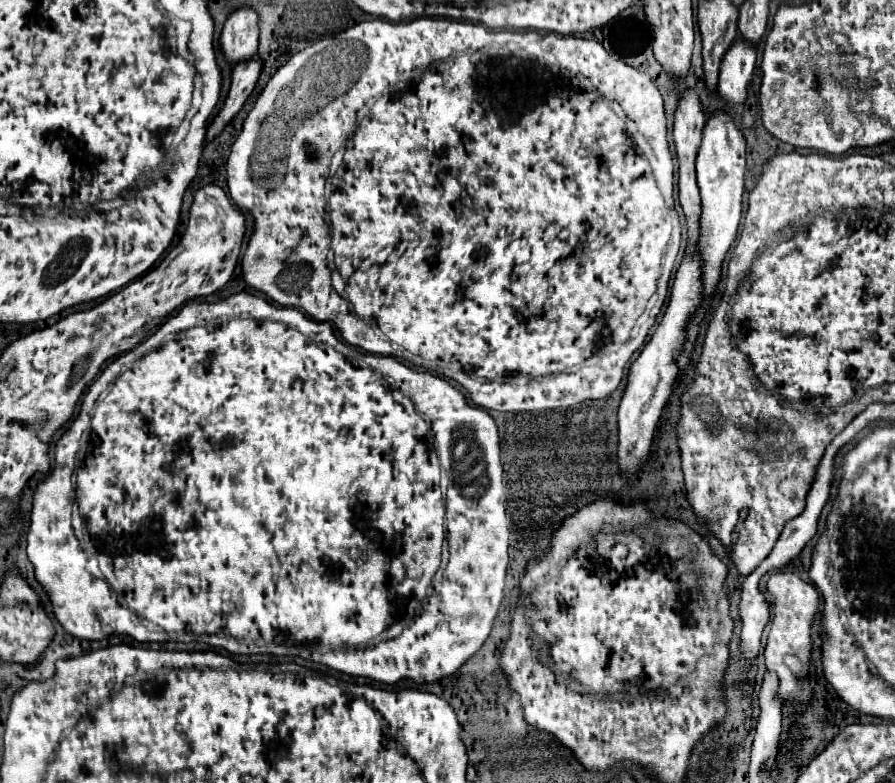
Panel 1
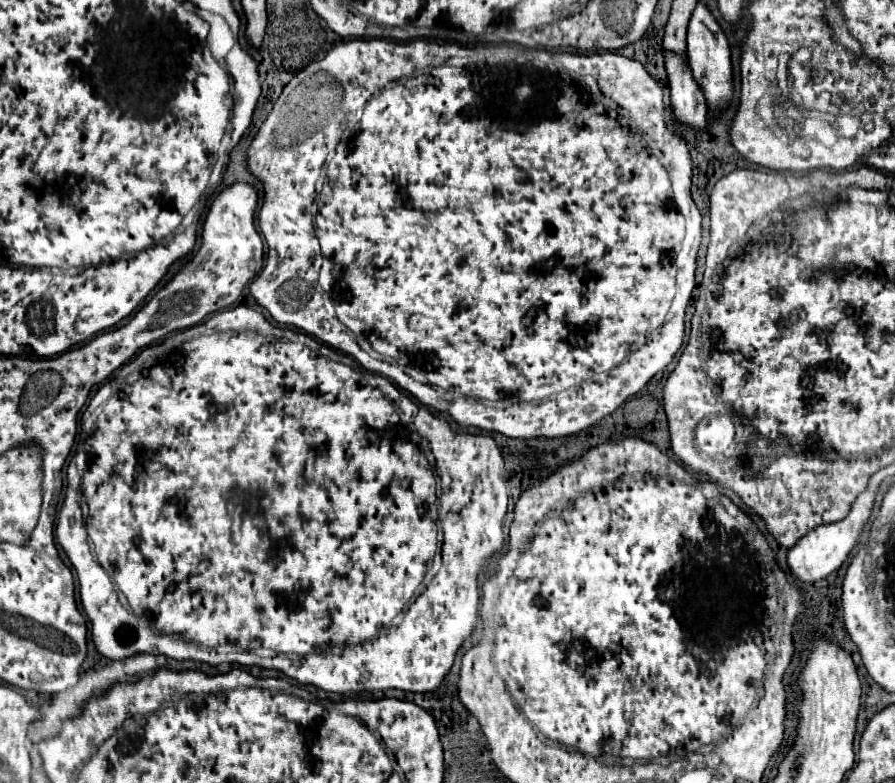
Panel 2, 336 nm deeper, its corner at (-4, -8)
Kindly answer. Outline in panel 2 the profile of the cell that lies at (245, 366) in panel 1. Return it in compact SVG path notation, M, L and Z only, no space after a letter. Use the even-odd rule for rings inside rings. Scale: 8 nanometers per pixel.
M242 303L215 313L201 325L179 331L165 341L143 349L103 387L99 387L81 417L79 443L67 467L66 496L57 519L55 535L77 572L79 595L91 621L91 637L101 655L109 659L129 659L129 655L137 653L161 653L177 661L193 659L209 665L259 665L265 669L277 669L303 685L315 685L329 693L357 693L361 689L401 689L425 693L439 687L455 661L457 649L471 635L477 623L477 575L481 565L501 551L505 543L503 519L513 509L515 501L511 501L507 493L503 457L491 437L455 431L445 419L417 407L389 379L369 373L361 365L349 361L351 357L335 353L325 343L315 341L309 335L297 335L297 331L283 329ZM419 433L429 443L435 457L432 468L434 472L437 469L437 474L433 473L423 453ZM437 506L438 521L441 521L445 537L441 553L443 567L427 585L425 593L417 597L413 605L409 605L411 619L401 621L405 603L421 585L427 565L433 561L437 551Z

